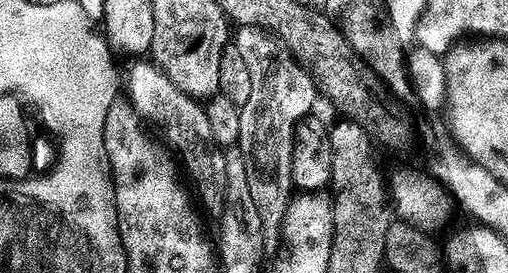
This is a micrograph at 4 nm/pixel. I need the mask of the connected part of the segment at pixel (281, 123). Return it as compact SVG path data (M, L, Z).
M237 27L231 46L239 49L251 76L249 100L247 105L240 107L237 146L241 148L247 165L247 185L263 225L265 246L273 249L283 234L289 202L295 194L291 177L295 131L303 119L314 114L313 106L319 100L317 82L288 47L269 31L258 27Z

